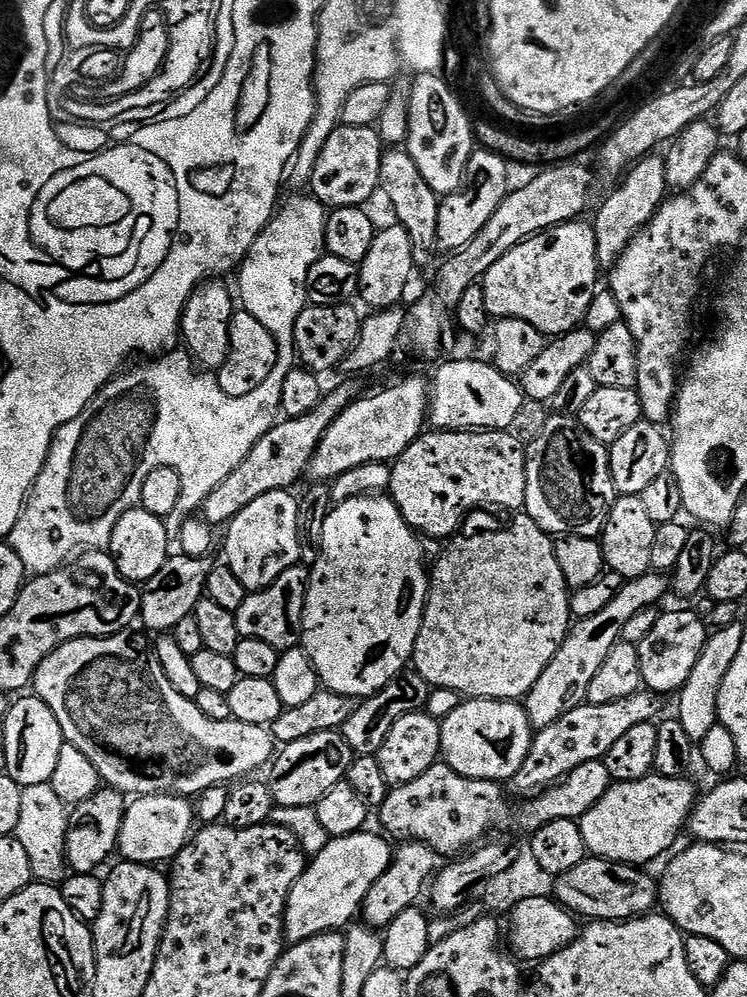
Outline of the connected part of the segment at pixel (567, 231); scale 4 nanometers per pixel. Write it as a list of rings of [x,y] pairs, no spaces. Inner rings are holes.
[[[583,219],[568,220],[565,224],[537,232],[530,239],[514,246],[505,256],[498,258],[498,262],[490,266],[482,281],[489,317],[501,320],[522,318],[522,322],[530,322],[530,326],[534,326],[548,338],[565,336],[568,332],[574,332],[581,327],[586,310],[598,291],[596,271],[600,272],[602,268],[596,261],[593,225],[584,223]]]

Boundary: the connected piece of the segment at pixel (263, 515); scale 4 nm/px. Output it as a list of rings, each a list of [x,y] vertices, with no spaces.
[[[291,491],[271,492],[262,494],[262,498],[254,498],[246,510],[242,510],[233,520],[226,525],[228,533],[224,536],[224,556],[227,566],[234,570],[234,578],[242,582],[242,586],[248,592],[259,592],[261,588],[270,586],[286,570],[297,567],[300,564],[298,548],[298,510],[300,501],[296,496],[292,497]]]

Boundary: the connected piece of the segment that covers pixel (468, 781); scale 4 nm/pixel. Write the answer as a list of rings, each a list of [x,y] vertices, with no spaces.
[[[437,762],[414,782],[397,784],[389,791],[378,809],[380,824],[389,837],[421,840],[436,851],[437,857],[452,858],[479,845],[491,828],[504,828],[511,822],[512,808],[500,788],[495,780],[466,778],[448,764]]]

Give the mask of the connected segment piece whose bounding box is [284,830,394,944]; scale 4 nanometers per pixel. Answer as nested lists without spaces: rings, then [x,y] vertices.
[[[371,830],[333,836],[317,856],[311,857],[304,873],[290,890],[288,905],[284,911],[284,935],[292,944],[300,944],[304,940],[321,936],[324,932],[347,929],[352,922],[348,920],[354,919],[355,916],[357,919],[370,886],[374,886],[374,882],[378,882],[378,878],[382,878],[382,874],[386,874],[386,870],[392,864],[393,845],[388,845],[389,841],[383,835],[380,836],[375,836]]]

